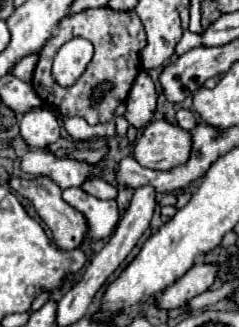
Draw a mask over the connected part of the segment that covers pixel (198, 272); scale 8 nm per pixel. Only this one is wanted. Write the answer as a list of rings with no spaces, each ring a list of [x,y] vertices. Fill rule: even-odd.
[[[196,262],[182,278],[178,278],[174,284],[170,284],[164,292],[160,292],[156,304],[160,310],[170,310],[184,306],[194,296],[204,294],[210,290],[210,286],[216,282],[222,266],[218,262]]]

